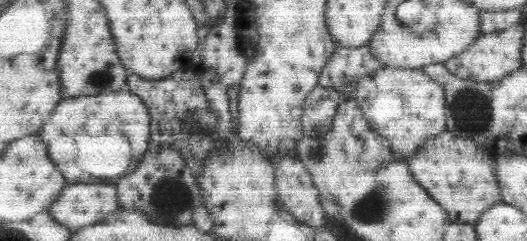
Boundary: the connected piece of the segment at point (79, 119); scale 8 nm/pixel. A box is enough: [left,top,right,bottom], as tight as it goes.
[39,90,151,182]

